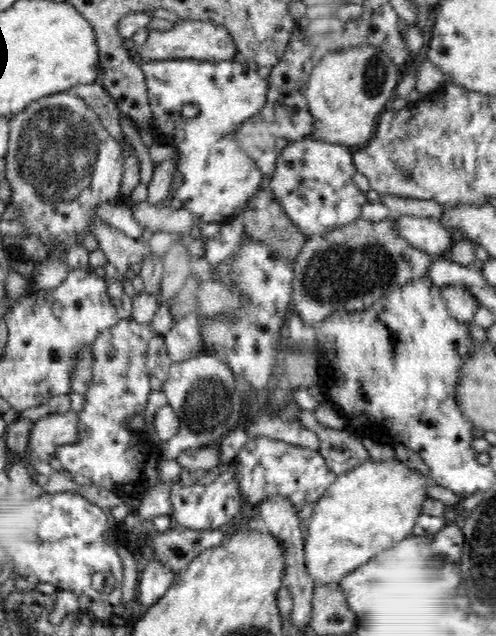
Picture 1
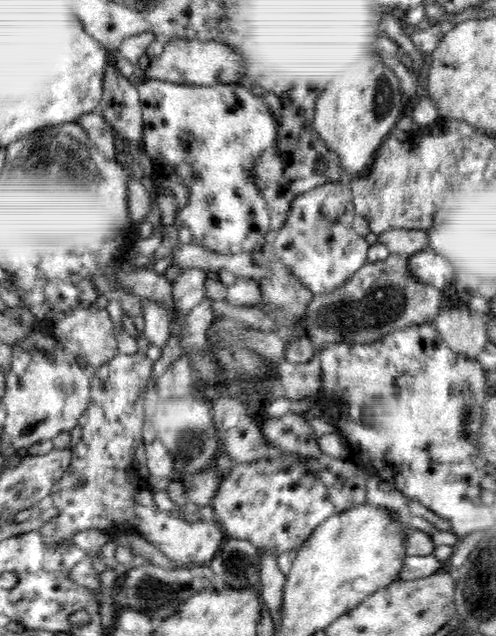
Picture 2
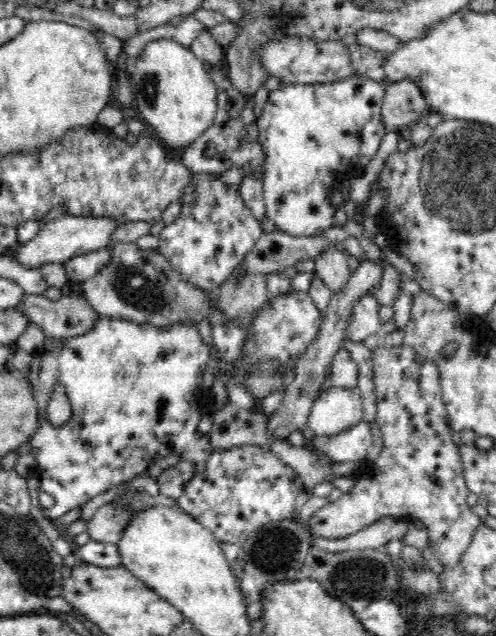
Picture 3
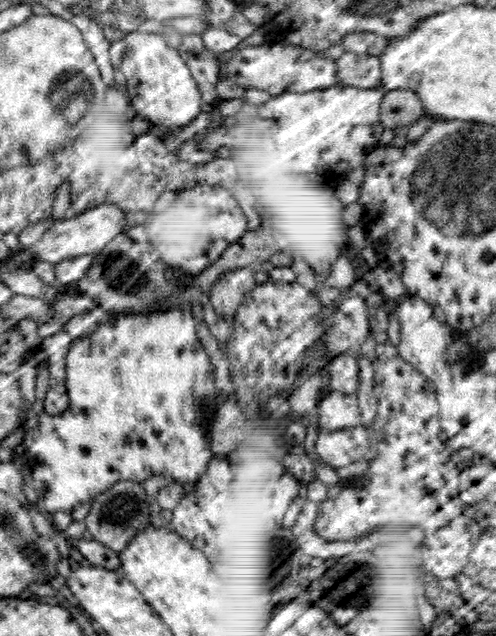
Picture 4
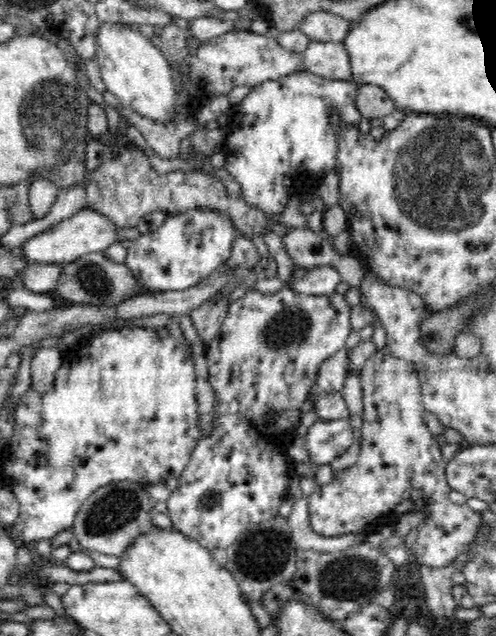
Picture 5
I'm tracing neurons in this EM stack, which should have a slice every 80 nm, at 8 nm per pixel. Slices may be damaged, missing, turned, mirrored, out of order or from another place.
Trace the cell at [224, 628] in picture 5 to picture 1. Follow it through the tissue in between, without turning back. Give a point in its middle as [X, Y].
[371, 507]

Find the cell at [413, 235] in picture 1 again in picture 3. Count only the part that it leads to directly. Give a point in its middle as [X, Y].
[81, 267]

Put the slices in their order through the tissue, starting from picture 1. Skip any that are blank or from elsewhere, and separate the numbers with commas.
1, 2, 3, 4, 5

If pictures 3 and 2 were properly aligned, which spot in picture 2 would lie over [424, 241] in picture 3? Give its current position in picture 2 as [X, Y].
[93, 252]

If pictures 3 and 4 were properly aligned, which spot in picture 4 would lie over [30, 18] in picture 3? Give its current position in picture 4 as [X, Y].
[21, 13]

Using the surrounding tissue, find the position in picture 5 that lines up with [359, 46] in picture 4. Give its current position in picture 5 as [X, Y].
[329, 37]

